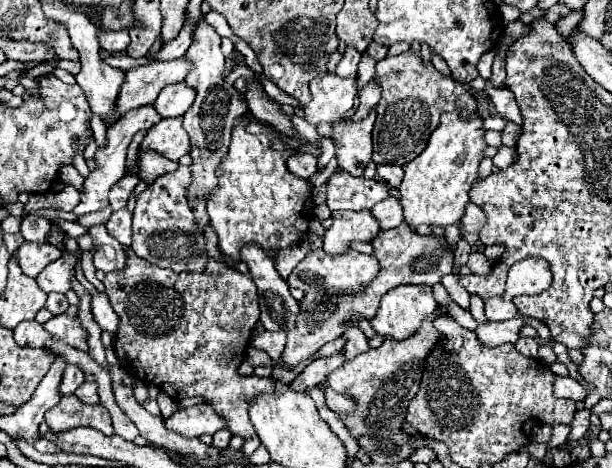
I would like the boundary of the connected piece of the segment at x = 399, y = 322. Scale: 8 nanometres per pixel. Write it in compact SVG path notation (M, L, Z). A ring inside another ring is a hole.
M397 286L381 298L371 326L381 336L405 340L417 332L421 322L433 314L435 308L437 302L431 286Z

